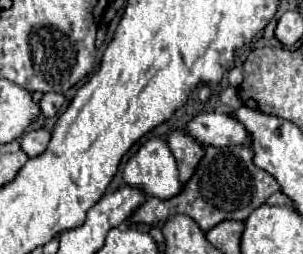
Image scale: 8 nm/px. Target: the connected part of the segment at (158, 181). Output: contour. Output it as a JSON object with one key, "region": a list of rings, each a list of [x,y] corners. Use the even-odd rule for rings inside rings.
{"region":[[[162,139],[146,141],[138,153],[128,159],[122,179],[126,185],[140,189],[146,197],[176,197],[182,189],[176,161]]]}

